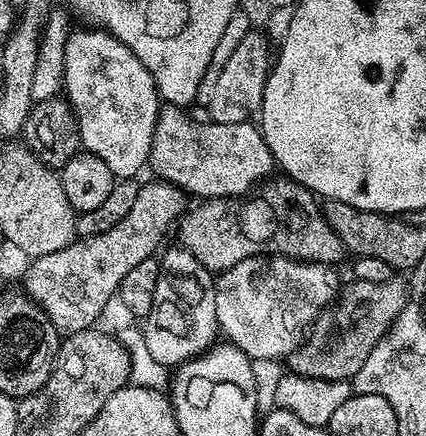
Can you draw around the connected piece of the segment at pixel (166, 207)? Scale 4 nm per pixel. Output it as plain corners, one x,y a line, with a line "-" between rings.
152,180
140,187
135,204
132,205
127,216
115,224
107,232
99,236
90,238
78,238
67,248
59,248
59,252
44,254
38,258
32,259
28,264
29,271
25,274
24,293
28,294
34,302
38,302
43,308
43,312
51,320
53,327
58,332
68,332
70,334
83,332
94,325
93,322
109,306
109,301
114,301
115,295
120,291
123,284
123,276
135,268
135,264
143,264
143,260
154,257
158,252
157,245
161,242
161,237
169,230
169,225
176,223
178,219
186,213
187,194
184,189
172,182
162,180

